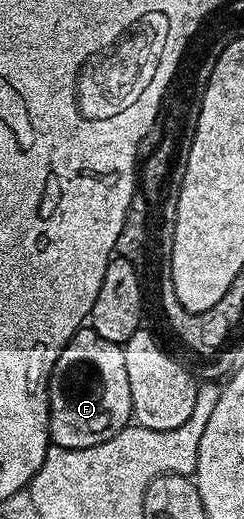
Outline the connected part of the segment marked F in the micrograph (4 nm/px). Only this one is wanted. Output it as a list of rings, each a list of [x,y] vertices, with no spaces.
[[[91,326],[81,327],[66,341],[52,373],[46,377],[46,391],[48,435],[58,448],[98,446],[129,427],[133,419],[124,349],[114,342],[106,342]]]

